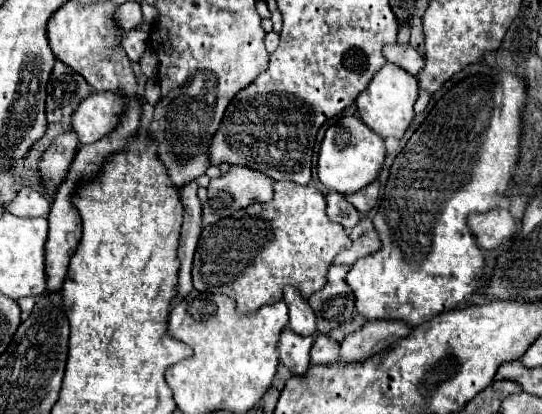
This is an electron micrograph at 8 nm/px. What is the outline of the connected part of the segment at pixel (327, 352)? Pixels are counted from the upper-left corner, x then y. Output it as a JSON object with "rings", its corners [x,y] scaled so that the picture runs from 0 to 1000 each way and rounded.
{"rings":[[[589,807],[581,816],[581,836],[574,841],[574,879],[611,879],[625,860],[625,826],[618,826],[607,807]]]}

